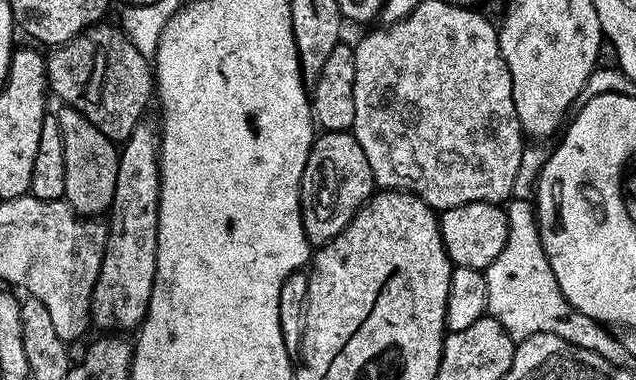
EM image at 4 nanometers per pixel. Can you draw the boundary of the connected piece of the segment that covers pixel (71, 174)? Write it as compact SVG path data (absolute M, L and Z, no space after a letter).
M64 105L55 112L58 129L62 129L62 149L66 157L66 189L63 200L78 215L100 217L111 208L114 181L118 181L120 152L117 144L106 137L78 109Z

